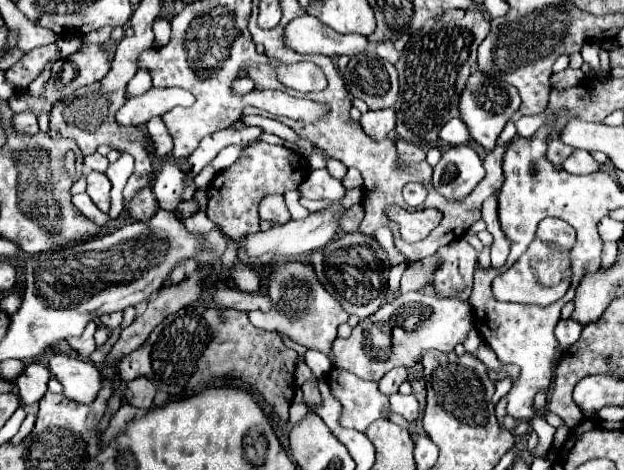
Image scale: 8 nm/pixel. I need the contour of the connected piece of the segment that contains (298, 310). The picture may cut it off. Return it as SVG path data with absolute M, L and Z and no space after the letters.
M291 260L275 264L271 276L265 280L267 294L273 302L273 308L269 312L249 312L249 320L253 326L271 330L271 332L283 332L289 338L293 338L297 344L303 344L308 349L325 352L333 366L333 354L331 346L337 336L337 326L349 320L349 314L341 308L341 304L319 284L319 280L313 274L313 268L309 264Z

